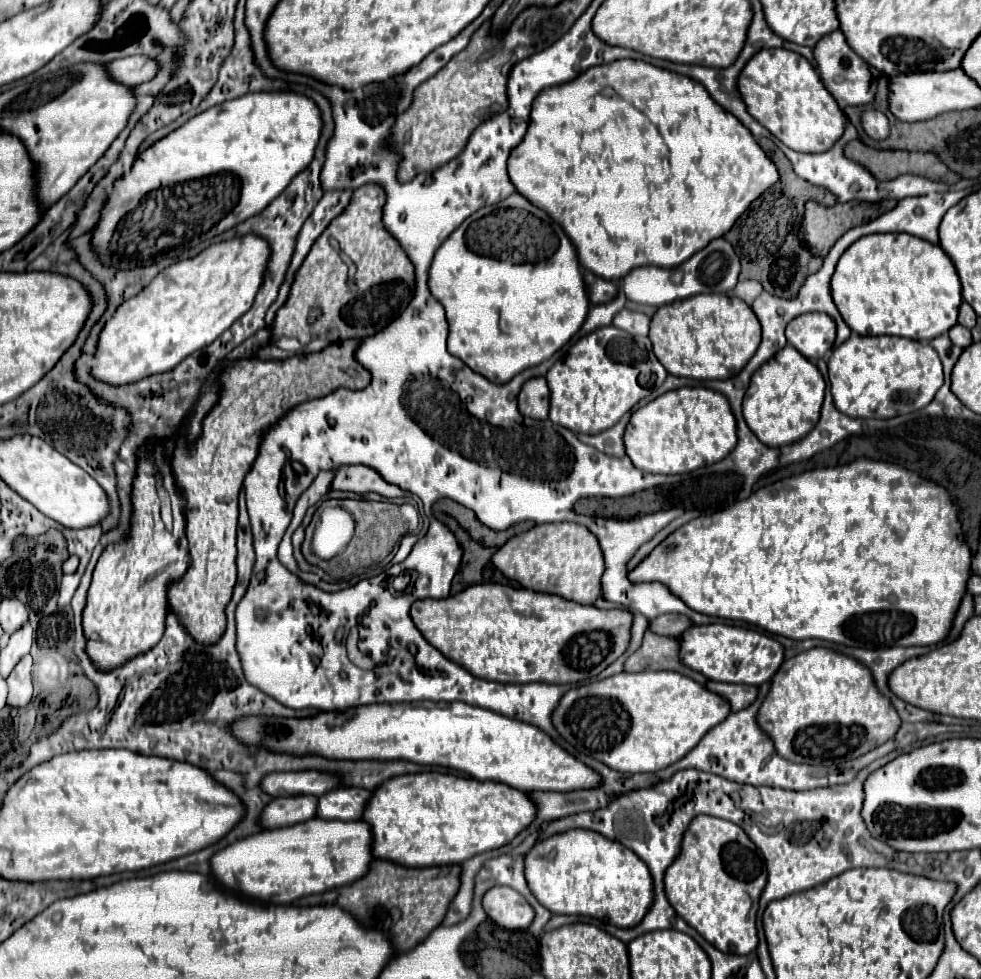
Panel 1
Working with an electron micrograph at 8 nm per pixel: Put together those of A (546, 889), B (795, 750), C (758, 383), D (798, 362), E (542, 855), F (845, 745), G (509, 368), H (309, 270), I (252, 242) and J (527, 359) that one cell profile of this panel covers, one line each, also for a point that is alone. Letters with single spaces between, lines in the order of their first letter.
A E
B F
C D
G J
H
I

